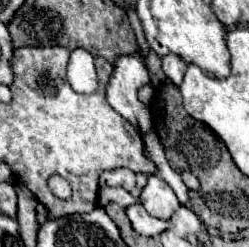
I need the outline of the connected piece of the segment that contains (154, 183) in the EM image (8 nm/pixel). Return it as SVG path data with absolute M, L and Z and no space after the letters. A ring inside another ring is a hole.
M158 174L148 176L148 182L140 194L140 202L150 216L162 220L168 220L180 206L174 190Z

